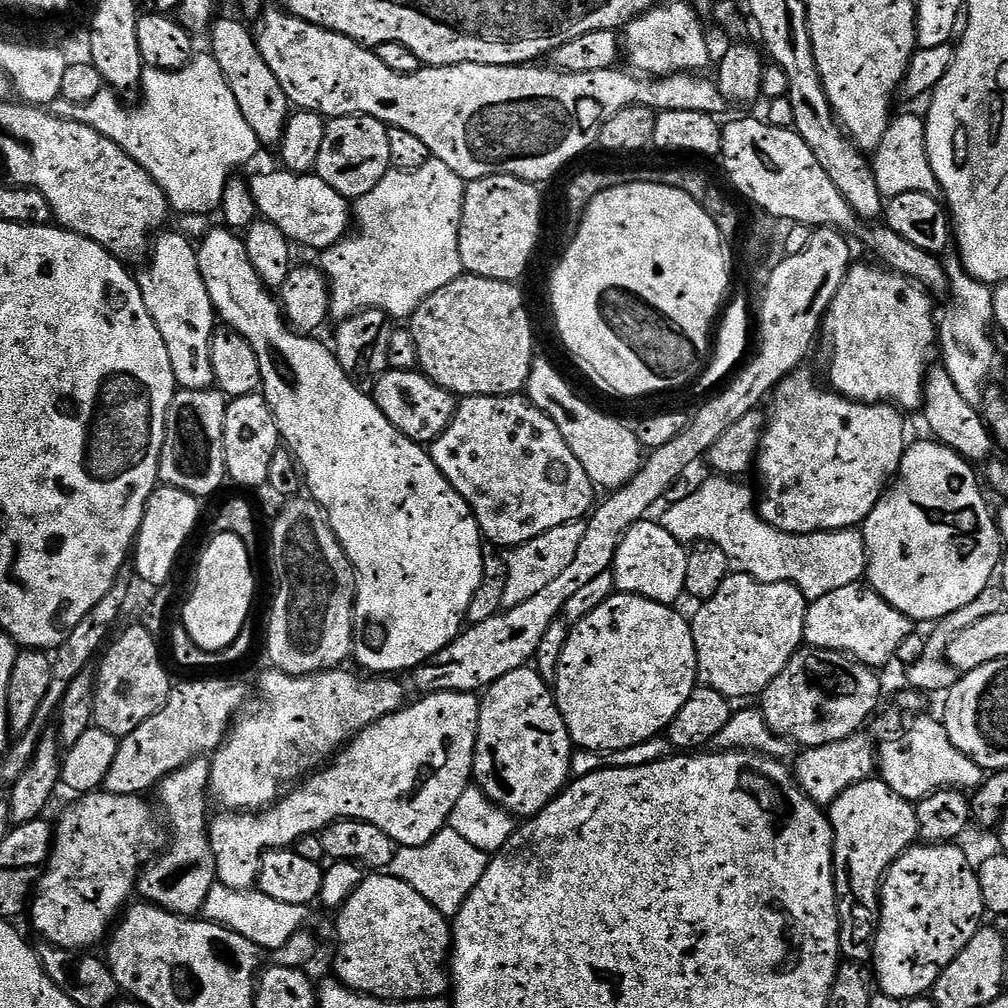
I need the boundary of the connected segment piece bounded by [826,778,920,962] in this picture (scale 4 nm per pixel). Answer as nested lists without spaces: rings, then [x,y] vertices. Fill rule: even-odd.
[[[879,778],[863,780],[827,805],[834,846],[832,865],[836,875],[836,905],[840,911],[840,954],[848,962],[868,962],[880,925],[880,885],[888,867],[917,843],[920,835],[916,804],[890,790]]]

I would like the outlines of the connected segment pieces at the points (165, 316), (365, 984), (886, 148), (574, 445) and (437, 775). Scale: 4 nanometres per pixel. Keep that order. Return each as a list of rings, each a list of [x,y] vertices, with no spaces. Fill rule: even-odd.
[[[179,231],[167,232],[155,237],[147,261],[148,269],[139,273],[142,302],[146,302],[146,310],[150,310],[150,318],[154,318],[158,334],[162,334],[166,342],[177,385],[181,389],[206,390],[216,382],[214,366],[210,362],[210,346],[212,333],[218,327],[218,317],[210,302],[206,282],[202,282],[197,245]]]
[[[390,874],[365,875],[335,916],[340,945],[336,948],[334,976],[350,990],[397,1002],[438,1000],[449,991],[449,917],[434,910],[414,886],[406,886],[406,882]]]
[[[912,112],[895,115],[888,124],[886,134],[882,134],[882,142],[874,149],[871,161],[878,190],[885,198],[915,192],[935,197],[941,195],[940,183],[938,178],[934,178],[934,170],[930,170],[930,158],[926,154],[926,126],[923,115],[915,116]]]
[[[533,359],[526,395],[535,408],[546,413],[554,422],[554,426],[562,430],[566,446],[574,450],[574,458],[582,462],[582,470],[586,470],[586,474],[597,489],[615,490],[634,478],[642,463],[642,449],[635,431],[629,425],[627,428],[622,421],[591,408],[560,377],[559,370],[550,361]]]
[[[430,692],[427,693],[417,704],[409,703],[398,712],[391,712],[389,716],[384,716],[378,722],[374,722],[366,730],[362,730],[349,740],[343,748],[340,749],[338,755],[327,766],[311,773],[299,786],[293,787],[289,794],[281,795],[275,804],[263,809],[259,814],[241,814],[239,811],[232,810],[228,816],[220,816],[211,821],[208,837],[212,843],[214,850],[214,858],[216,859],[216,875],[219,883],[230,886],[234,890],[243,892],[251,889],[260,878],[260,860],[265,852],[270,852],[274,848],[292,848],[298,838],[319,834],[333,824],[336,820],[365,820],[374,826],[378,826],[378,830],[386,830],[386,834],[390,834],[390,838],[395,844],[402,848],[413,848],[414,846],[422,846],[426,842],[430,842],[430,838],[434,838],[434,834],[438,834],[451,821],[452,811],[458,802],[458,798],[462,798],[462,794],[470,786],[472,775],[472,759],[476,753],[476,735],[478,734],[478,718],[480,717],[480,701],[481,697],[474,692]]]

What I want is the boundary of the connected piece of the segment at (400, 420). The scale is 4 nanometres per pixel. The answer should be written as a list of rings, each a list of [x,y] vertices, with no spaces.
[[[393,368],[383,372],[376,379],[376,386],[370,395],[376,401],[378,410],[386,414],[388,421],[406,438],[416,441],[421,446],[431,445],[433,440],[443,434],[446,426],[450,426],[458,403],[457,397],[435,384],[419,370],[407,372]]]

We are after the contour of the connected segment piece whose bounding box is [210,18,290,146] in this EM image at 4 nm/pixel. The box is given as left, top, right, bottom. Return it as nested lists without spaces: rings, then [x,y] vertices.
[[[217,19],[210,29],[212,36],[211,56],[222,66],[222,74],[238,101],[238,110],[250,122],[250,130],[254,130],[257,141],[261,145],[279,145],[284,136],[284,127],[290,115],[290,101],[282,90],[278,78],[274,78],[274,70],[266,66],[266,58],[262,58],[260,46],[254,32],[243,19]]]

